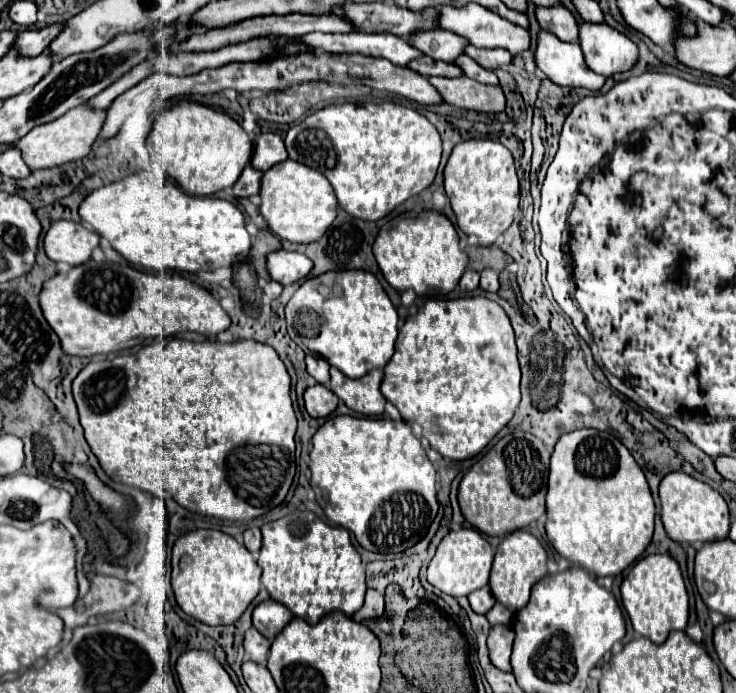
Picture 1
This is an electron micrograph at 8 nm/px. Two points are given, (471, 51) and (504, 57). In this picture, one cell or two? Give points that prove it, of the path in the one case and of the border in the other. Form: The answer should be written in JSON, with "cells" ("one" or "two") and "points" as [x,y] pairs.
{"cells":"one","points":[[488,53]]}

